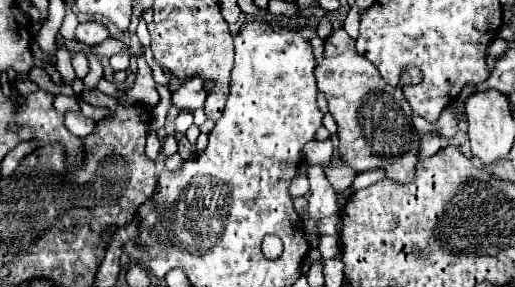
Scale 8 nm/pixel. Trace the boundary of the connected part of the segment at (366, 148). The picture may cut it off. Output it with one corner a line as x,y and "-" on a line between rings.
338,29
334,31
324,45
324,61
320,67
316,67
314,75
318,81
318,89
326,95
330,113
334,121
338,123
338,153
344,165
354,169
356,173
366,173
374,169
384,169
386,177
394,179
396,183
408,183
416,175
416,163
418,163
418,153
420,153
420,135
412,125
412,111
410,105
406,103
402,89
388,85
380,75
378,69
368,63
368,59
362,59
358,51
354,51
354,39
344,31

